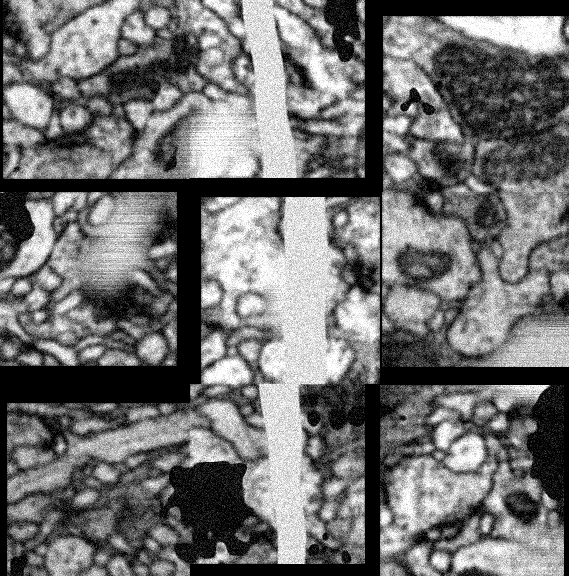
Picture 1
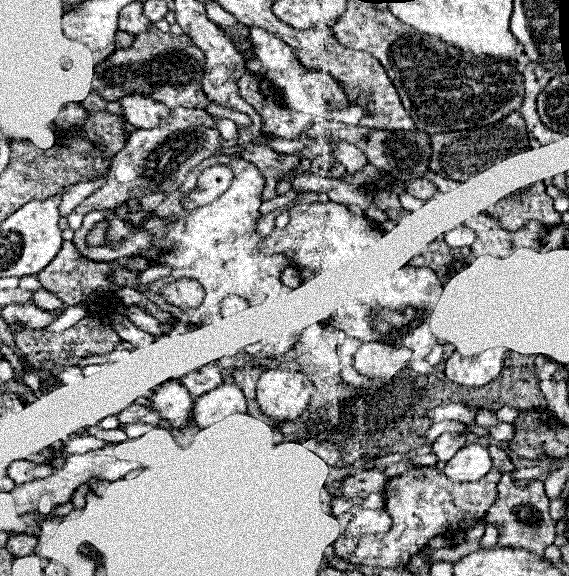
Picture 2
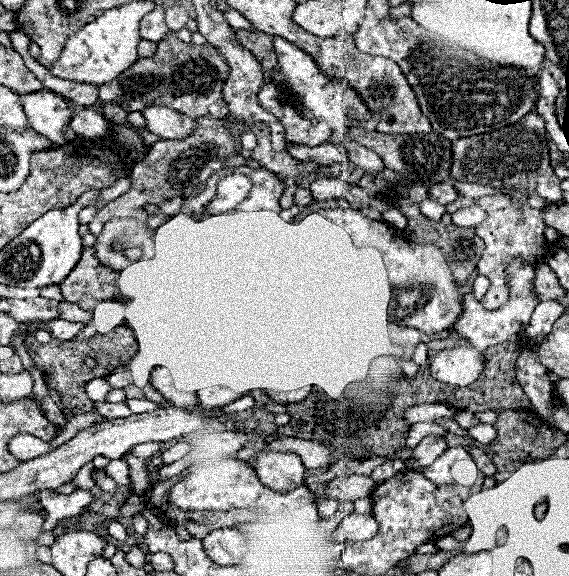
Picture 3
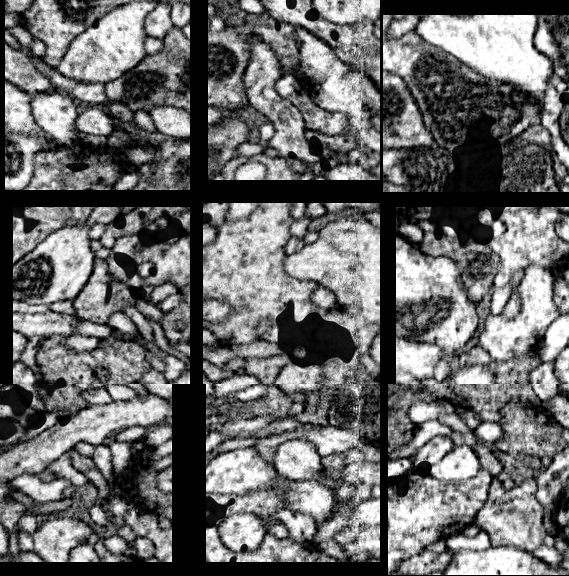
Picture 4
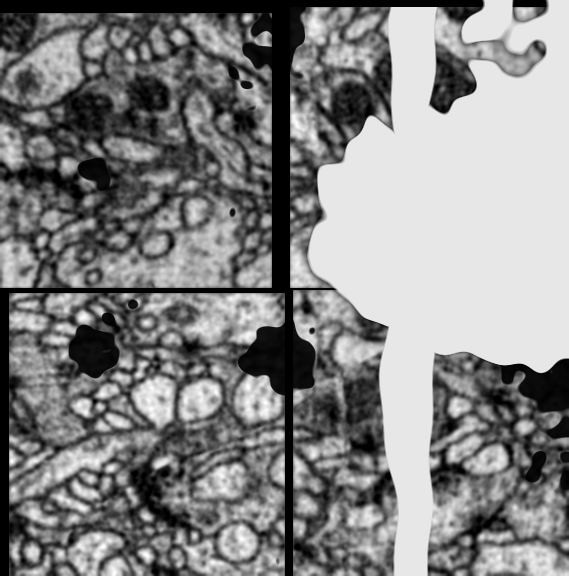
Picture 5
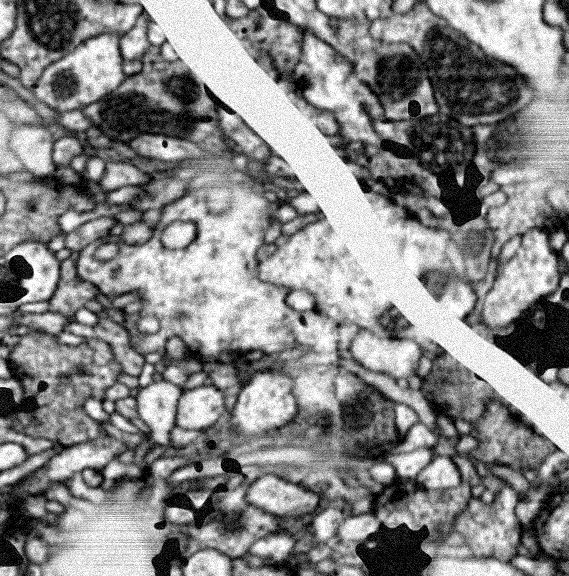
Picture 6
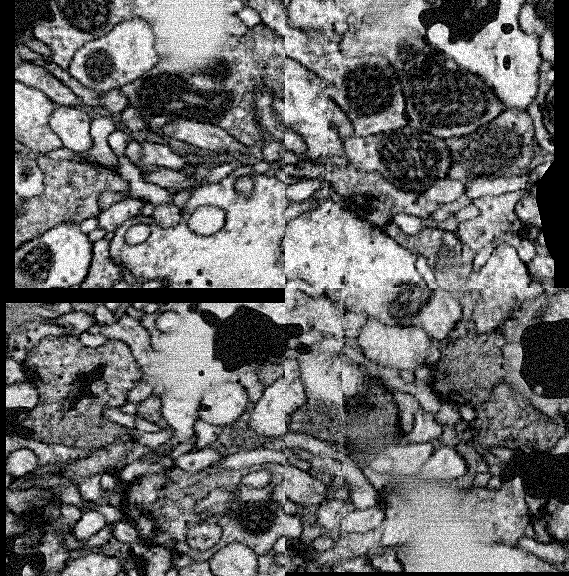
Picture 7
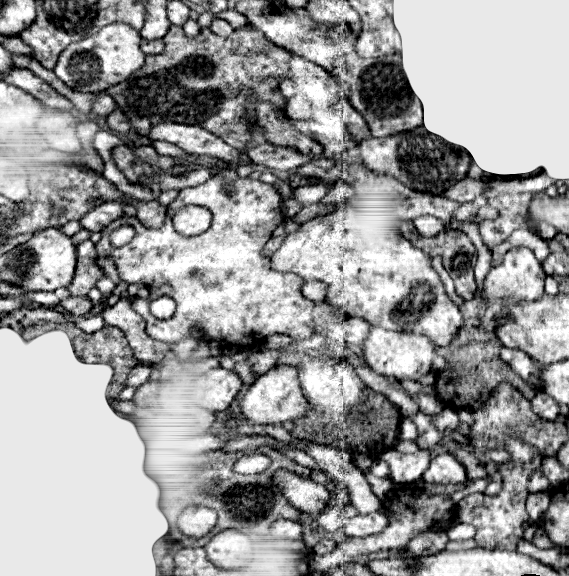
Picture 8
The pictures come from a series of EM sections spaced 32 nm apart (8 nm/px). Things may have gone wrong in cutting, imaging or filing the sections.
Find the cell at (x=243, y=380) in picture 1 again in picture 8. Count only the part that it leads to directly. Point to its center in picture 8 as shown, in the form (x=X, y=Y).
(x=215, y=391)

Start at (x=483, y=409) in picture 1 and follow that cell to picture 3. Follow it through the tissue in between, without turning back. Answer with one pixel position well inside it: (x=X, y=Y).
(x=465, y=420)

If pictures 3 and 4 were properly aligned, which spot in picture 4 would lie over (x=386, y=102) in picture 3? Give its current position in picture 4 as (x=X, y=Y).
(x=390, y=117)

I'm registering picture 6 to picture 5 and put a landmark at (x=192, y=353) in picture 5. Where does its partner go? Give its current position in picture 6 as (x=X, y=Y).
(x=194, y=359)

